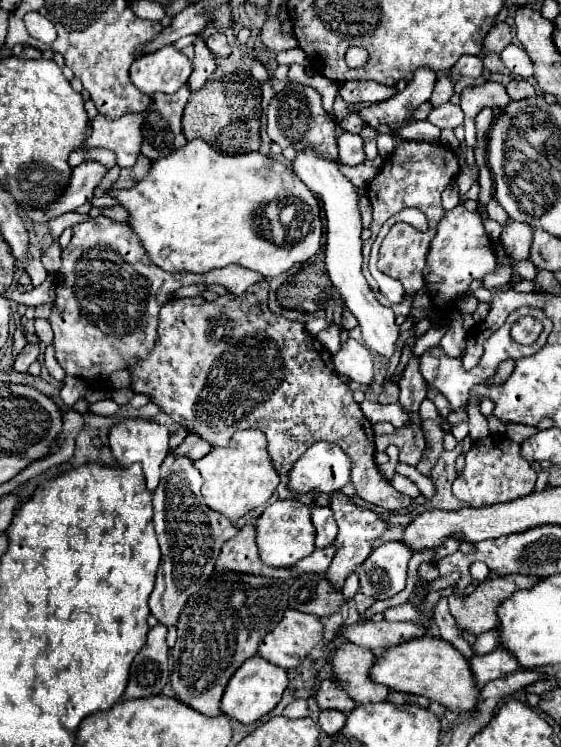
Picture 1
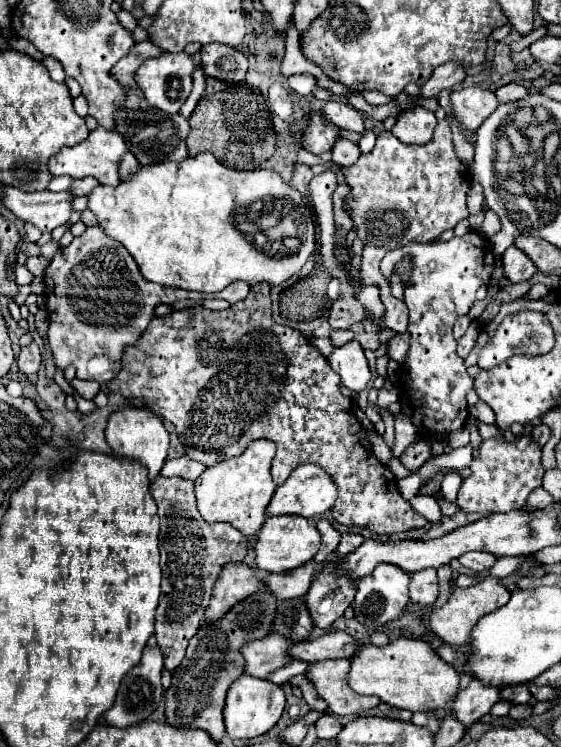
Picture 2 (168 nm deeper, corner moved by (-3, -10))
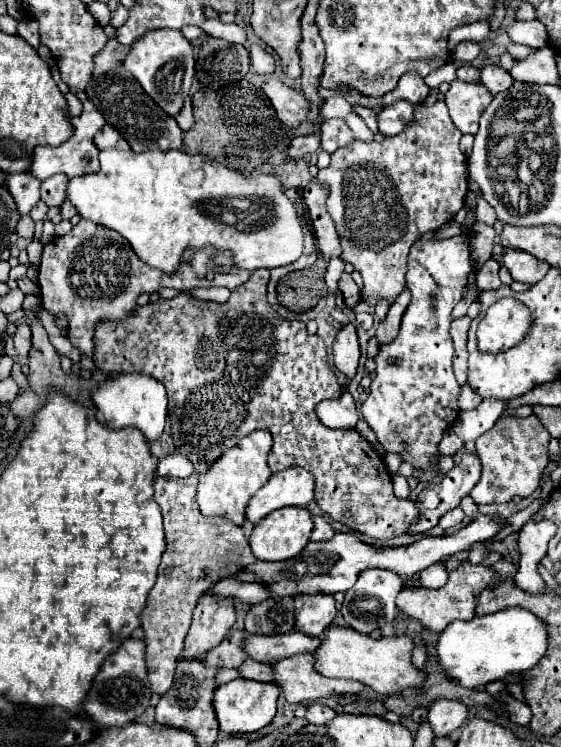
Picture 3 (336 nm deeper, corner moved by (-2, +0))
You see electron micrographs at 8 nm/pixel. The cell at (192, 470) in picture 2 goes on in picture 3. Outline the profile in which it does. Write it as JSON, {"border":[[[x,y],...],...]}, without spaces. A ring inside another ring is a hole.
{"border":[[[169,454],[165,458],[159,460],[157,466],[157,474],[159,476],[177,476],[177,478],[187,478],[189,474],[193,474],[193,464],[187,456],[181,454]]]}

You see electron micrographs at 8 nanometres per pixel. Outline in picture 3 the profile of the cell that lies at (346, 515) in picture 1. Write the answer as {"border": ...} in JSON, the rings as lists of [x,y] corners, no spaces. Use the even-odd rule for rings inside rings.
{"border":[[[295,596],[297,630],[309,636],[323,636],[337,616],[333,596]]]}

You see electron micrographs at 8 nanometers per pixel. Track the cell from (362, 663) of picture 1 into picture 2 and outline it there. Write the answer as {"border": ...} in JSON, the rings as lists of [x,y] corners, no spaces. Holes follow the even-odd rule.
{"border":[[[320,660],[314,662],[304,674],[314,684],[318,696],[324,698],[330,712],[338,716],[352,716],[380,704],[380,698],[354,694],[354,690],[346,686],[348,666],[350,660]]]}

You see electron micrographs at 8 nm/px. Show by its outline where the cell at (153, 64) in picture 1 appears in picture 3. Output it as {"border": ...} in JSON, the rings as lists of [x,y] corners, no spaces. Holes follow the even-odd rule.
{"border":[[[153,30],[147,32],[141,40],[131,46],[131,52],[125,58],[125,68],[137,78],[143,90],[171,116],[183,106],[183,100],[189,96],[191,82],[195,78],[195,58],[193,48],[179,30]]]}

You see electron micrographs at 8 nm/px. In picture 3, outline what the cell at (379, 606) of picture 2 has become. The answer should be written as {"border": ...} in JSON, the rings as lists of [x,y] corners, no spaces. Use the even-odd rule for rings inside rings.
{"border":[[[369,570],[369,572],[361,572],[361,576],[357,578],[355,586],[349,588],[345,592],[345,602],[343,602],[343,608],[341,608],[341,614],[345,618],[345,622],[361,632],[361,634],[371,634],[373,630],[385,626],[387,622],[391,622],[397,614],[397,604],[395,604],[395,598],[397,594],[405,588],[405,582],[401,580],[401,576],[397,576],[395,572],[389,572],[389,570]]]}

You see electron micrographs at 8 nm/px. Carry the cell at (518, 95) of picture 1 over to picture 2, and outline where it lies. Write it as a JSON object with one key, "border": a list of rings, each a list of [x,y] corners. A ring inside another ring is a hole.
{"border":[[[506,84],[506,86],[500,86],[494,96],[498,98],[498,102],[514,102],[514,100],[522,100],[530,94],[530,90],[522,84]]]}

